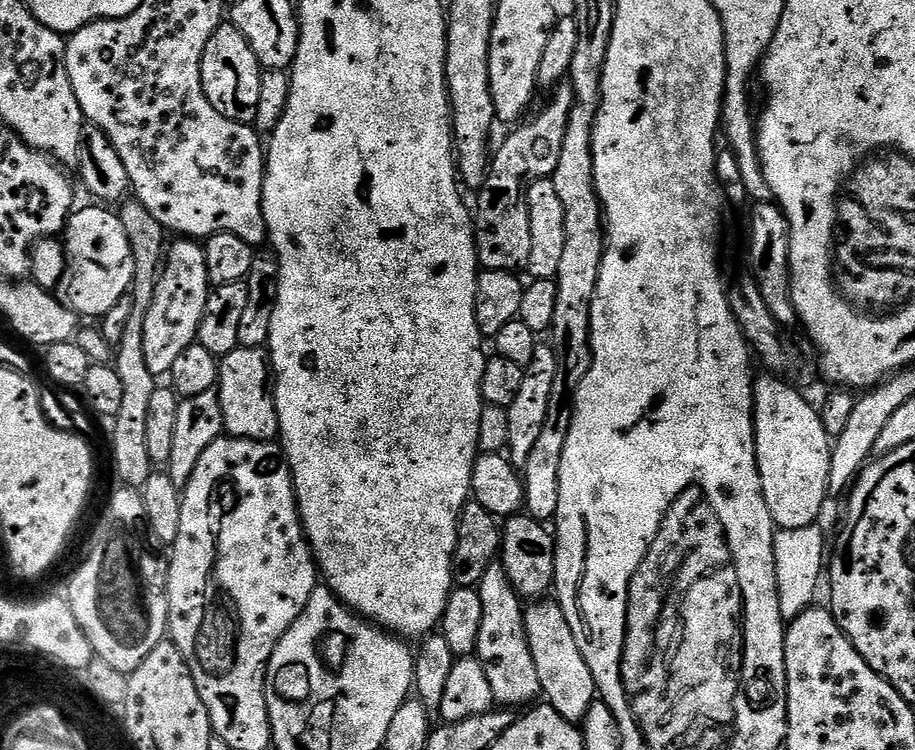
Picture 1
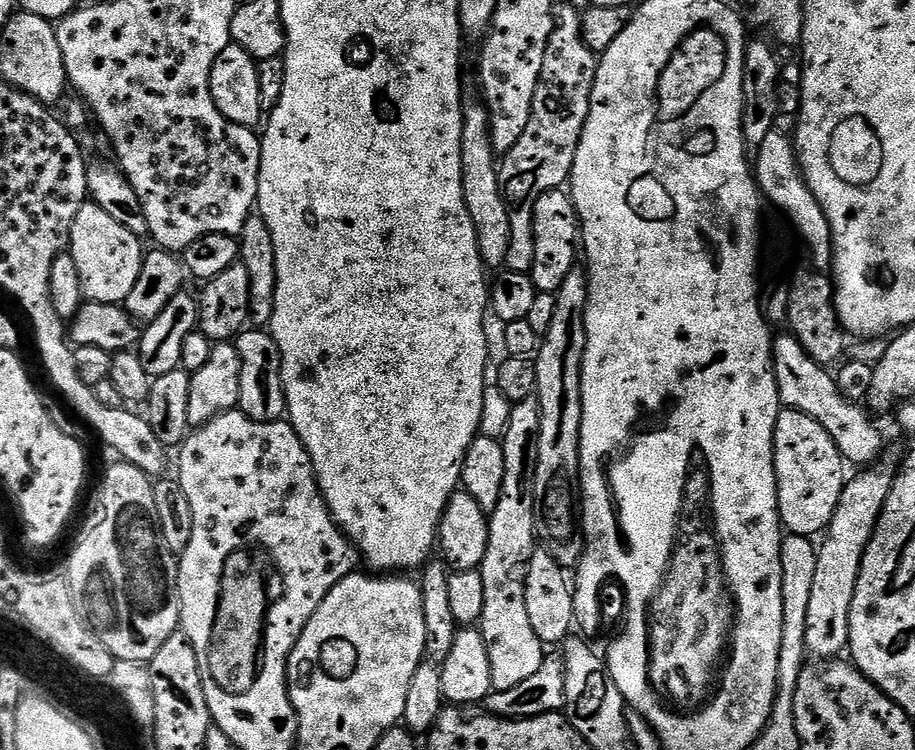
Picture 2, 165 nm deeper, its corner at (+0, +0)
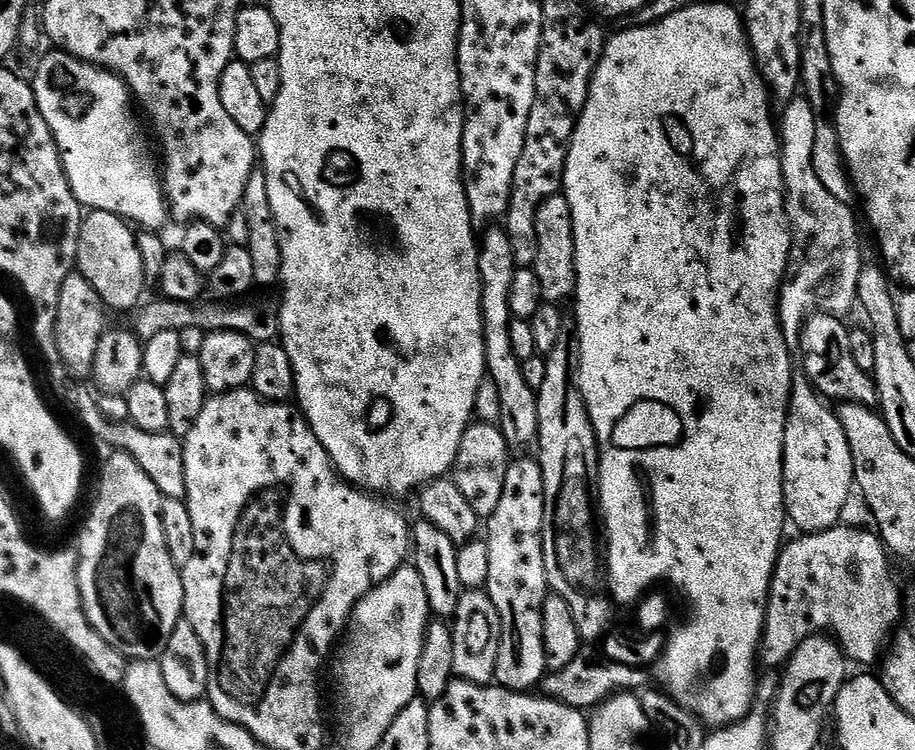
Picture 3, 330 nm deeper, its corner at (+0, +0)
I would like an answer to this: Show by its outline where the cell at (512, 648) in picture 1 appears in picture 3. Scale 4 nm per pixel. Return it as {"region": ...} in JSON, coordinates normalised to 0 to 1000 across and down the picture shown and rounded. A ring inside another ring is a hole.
{"region":[[[573,608],[569,613],[561,612],[556,617],[553,627],[553,648],[549,648],[549,664],[544,669],[544,680],[540,680],[540,685],[532,689],[531,693],[531,719],[533,732],[536,733],[536,765],[531,788],[533,796],[540,803],[540,808],[544,813],[544,824],[546,825],[546,860],[544,861],[544,883],[542,884],[541,911],[549,917],[558,917],[561,923],[575,923],[586,916],[593,908],[597,897],[600,895],[597,888],[597,872],[595,871],[595,857],[592,856],[592,808],[595,799],[601,793],[599,783],[599,772],[597,771],[597,749],[595,748],[595,639],[592,637],[592,621],[589,612]]]}

